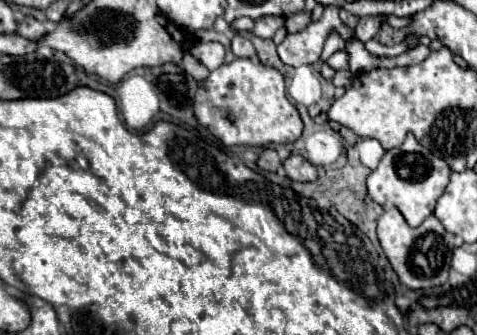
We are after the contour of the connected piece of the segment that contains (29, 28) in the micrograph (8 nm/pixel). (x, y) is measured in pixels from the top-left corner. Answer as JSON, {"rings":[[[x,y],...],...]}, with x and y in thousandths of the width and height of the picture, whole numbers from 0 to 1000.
{"rings":[[[52,51],[40,75],[36,75],[36,99],[44,104],[44,110],[57,110],[57,116],[69,116],[69,122],[78,122],[78,116],[86,116],[99,93],[94,93],[94,75],[86,69],[86,63],[78,63],[73,51]]]}

